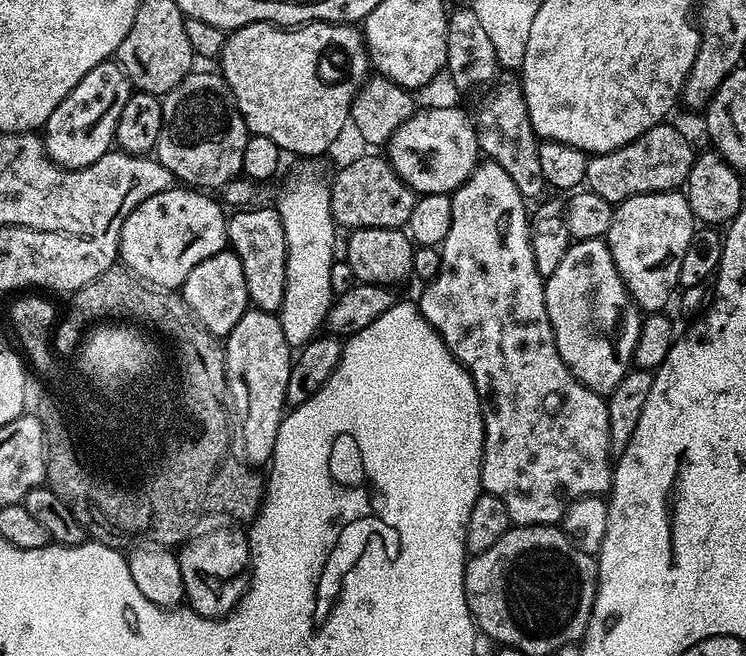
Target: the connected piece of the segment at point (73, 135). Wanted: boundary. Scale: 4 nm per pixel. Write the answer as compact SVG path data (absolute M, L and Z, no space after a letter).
M115 62L94 66L78 86L50 114L42 129L48 159L62 168L85 168L102 158L113 147L118 118L130 95L128 75Z

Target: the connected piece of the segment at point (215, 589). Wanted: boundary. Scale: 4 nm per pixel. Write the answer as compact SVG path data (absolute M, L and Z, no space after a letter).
M205 514L195 521L192 529L187 529L188 537L178 548L180 581L184 587L184 600L187 607L199 616L213 618L229 611L229 601L220 597L220 591L227 586L240 571L249 567L248 538L245 529L239 528L237 521L228 514Z

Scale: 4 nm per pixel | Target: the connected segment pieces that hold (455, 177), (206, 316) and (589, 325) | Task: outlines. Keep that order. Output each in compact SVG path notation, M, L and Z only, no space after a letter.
M463 107L455 108L420 108L413 111L408 120L402 122L386 143L386 159L393 171L400 176L400 181L407 184L417 194L443 196L451 194L464 183L478 163L478 145L476 142L476 126L471 115L463 112Z
M231 250L219 252L198 262L198 266L194 266L194 270L190 270L190 274L184 279L182 295L186 306L199 324L217 338L228 337L238 318L242 318L242 314L250 308L242 262Z
M603 239L575 241L566 250L562 262L558 262L558 270L554 270L554 274L545 279L546 314L550 318L558 354L572 371L572 376L591 392L612 392L624 377L626 366L623 366L618 356L610 356L610 344L604 338L606 332L594 328L596 318L602 316L604 328L610 326L614 306L620 304L620 299L625 293L624 283Z

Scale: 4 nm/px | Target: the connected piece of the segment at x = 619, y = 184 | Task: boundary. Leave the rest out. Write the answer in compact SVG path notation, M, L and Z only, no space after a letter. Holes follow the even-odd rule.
M661 122L656 124L646 134L642 134L632 143L628 143L626 146L619 148L616 151L605 152L593 155L587 164L587 170L585 173L585 181L587 187L597 195L602 192L602 184L608 182L608 194L612 196L614 192L622 194L622 192L630 191L630 188L638 188L634 184L640 184L640 188L652 188L652 186L658 186L658 178L660 178L660 184L662 184L662 178L668 180L672 178L674 182L674 158L672 158L672 164L668 160L668 156L680 156L680 178L687 179L684 175L686 171L686 164L690 160L690 155L693 154L695 149L692 144L688 144L685 136L676 128L668 125L668 122ZM662 158L666 158L664 162L664 168L662 168ZM668 164L672 168L672 176L670 176L670 170L668 170ZM648 182L654 182L654 184L648 184Z

